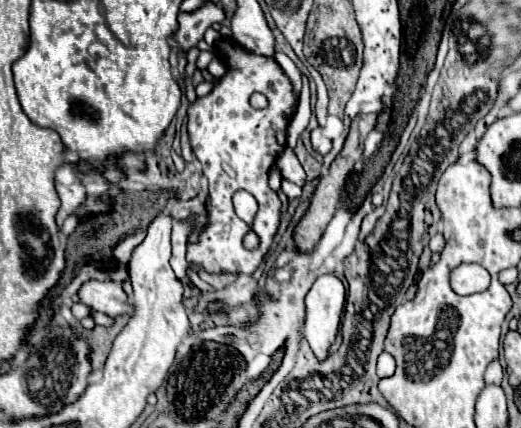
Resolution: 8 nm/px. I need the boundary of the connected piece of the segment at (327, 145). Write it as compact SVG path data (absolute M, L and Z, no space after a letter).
M315 128L311 132L311 146L313 146L315 152L319 152L321 156L325 156L331 150L331 140L323 136L323 130L321 128Z

